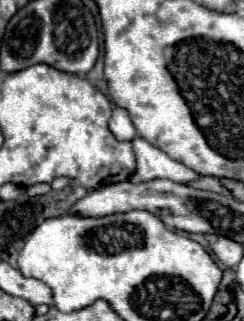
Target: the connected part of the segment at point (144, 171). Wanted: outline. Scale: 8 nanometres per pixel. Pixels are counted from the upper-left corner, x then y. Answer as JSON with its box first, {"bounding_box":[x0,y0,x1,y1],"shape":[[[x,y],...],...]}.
{"bounding_box":[131,138,201,182],"shape":[[[133,138],[133,150],[137,156],[137,170],[131,176],[131,182],[147,182],[155,178],[169,178],[173,182],[195,182],[201,178],[195,170],[187,168],[185,164],[169,158],[165,152],[155,148],[153,144],[145,142],[143,138]]]}

